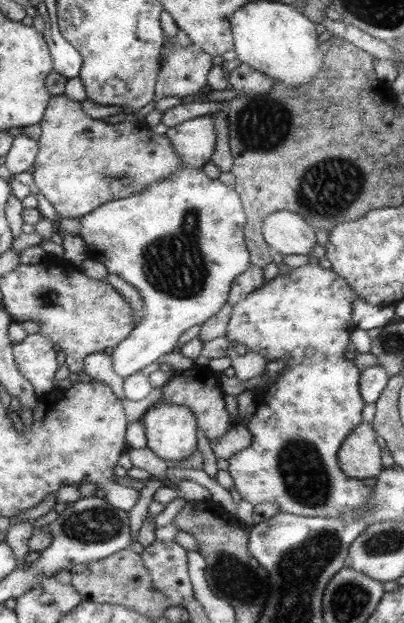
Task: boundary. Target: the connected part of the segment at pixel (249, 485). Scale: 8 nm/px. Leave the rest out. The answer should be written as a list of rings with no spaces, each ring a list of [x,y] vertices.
[[[305,262],[297,268],[289,269],[287,274],[277,274],[269,282],[264,282],[261,288],[247,294],[247,296],[243,297],[239,303],[231,308],[227,330],[225,330],[225,335],[223,335],[227,341],[231,341],[232,345],[235,345],[235,343],[245,345],[247,351],[255,351],[255,353],[263,355],[267,362],[287,361],[287,364],[282,369],[283,374],[272,385],[269,385],[267,391],[256,395],[255,413],[253,413],[249,423],[245,426],[252,436],[251,444],[227,459],[229,463],[227,472],[229,472],[234,483],[233,488],[238,491],[240,499],[243,499],[243,501],[247,501],[247,503],[251,503],[253,506],[259,504],[259,502],[271,502],[271,504],[275,504],[279,508],[279,513],[303,517],[339,518],[339,520],[359,520],[359,518],[365,518],[365,512],[367,512],[367,508],[371,504],[373,487],[365,486],[359,479],[347,477],[338,467],[337,461],[337,454],[342,447],[342,443],[349,437],[350,432],[361,424],[361,409],[363,409],[363,401],[359,394],[359,382],[357,382],[357,379],[359,379],[359,369],[353,365],[351,359],[343,357],[345,347],[349,345],[349,329],[353,325],[351,323],[351,311],[353,310],[351,303],[354,303],[355,299],[358,299],[358,295],[331,268],[324,269],[318,266],[318,264]]]

